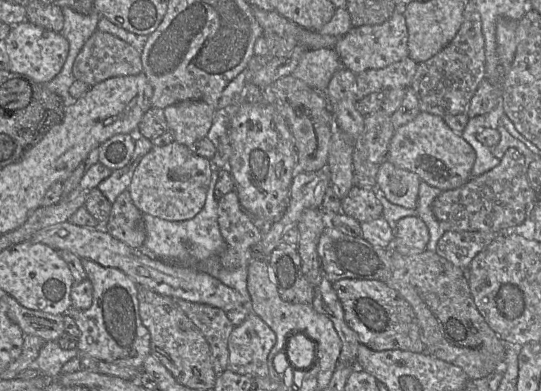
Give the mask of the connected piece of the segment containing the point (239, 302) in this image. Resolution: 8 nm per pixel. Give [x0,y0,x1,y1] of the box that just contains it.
[30,221,246,312]

